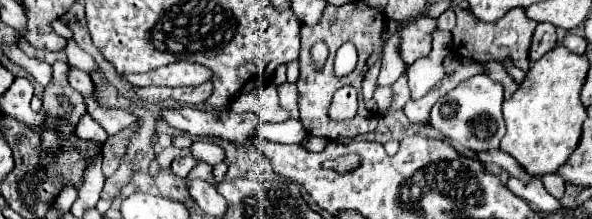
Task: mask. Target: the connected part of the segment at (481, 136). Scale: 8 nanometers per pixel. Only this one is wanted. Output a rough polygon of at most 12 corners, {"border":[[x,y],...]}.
{"border":[[476,74],[432,106],[430,126],[474,152],[506,132],[502,84]]}

